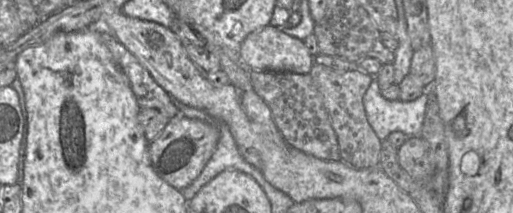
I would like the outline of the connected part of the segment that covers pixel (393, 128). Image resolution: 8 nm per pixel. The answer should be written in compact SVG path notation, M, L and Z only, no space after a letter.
M375 77L363 97L367 120L381 140L393 132L419 136L427 103L427 90L413 101L388 100L383 97Z

